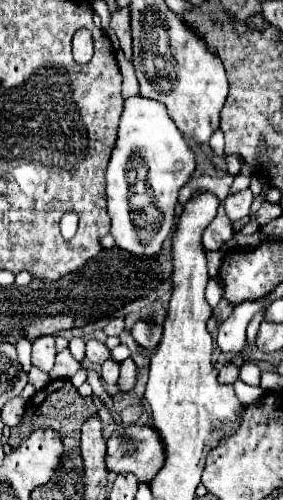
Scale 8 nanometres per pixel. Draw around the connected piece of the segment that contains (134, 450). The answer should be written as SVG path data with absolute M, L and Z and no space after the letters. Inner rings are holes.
M118 422L114 434L110 436L110 440L106 442L106 466L110 472L122 474L122 472L130 472L138 478L138 482L148 484L156 472L162 468L164 464L164 446L160 442L160 436L156 434L156 430L152 426L124 426L122 422Z

